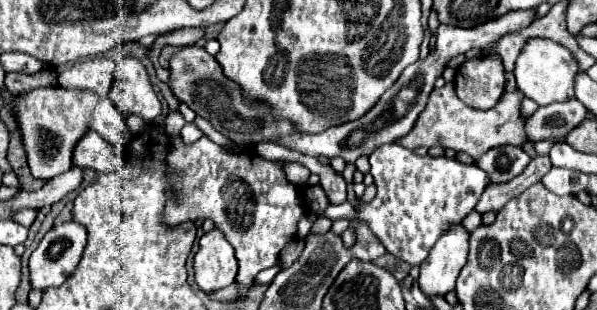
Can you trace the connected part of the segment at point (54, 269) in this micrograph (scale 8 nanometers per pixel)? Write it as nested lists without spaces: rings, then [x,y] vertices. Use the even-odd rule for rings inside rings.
[[[65,222],[61,226],[51,228],[29,258],[31,288],[45,292],[51,286],[61,286],[67,280],[67,276],[73,274],[73,270],[77,268],[85,242],[87,242],[87,230],[83,226],[79,226],[77,222]]]

